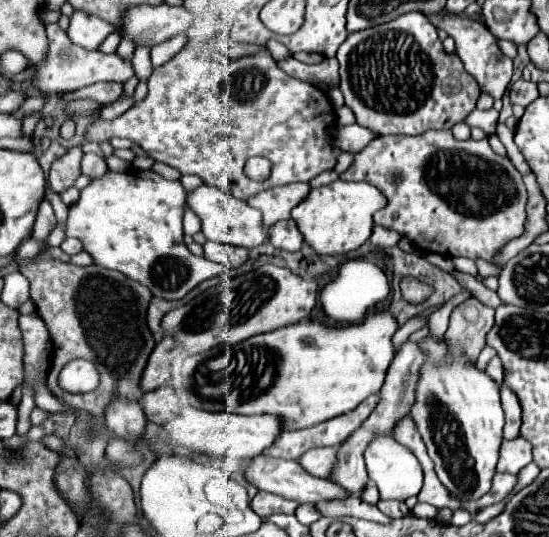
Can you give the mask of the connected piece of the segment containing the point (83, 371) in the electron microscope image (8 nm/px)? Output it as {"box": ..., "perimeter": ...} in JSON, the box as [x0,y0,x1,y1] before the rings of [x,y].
{"box":[59,360,99,392],"perimeter":[[[71,360],[59,374],[59,386],[65,392],[91,392],[99,384],[99,372],[89,360]]]}

